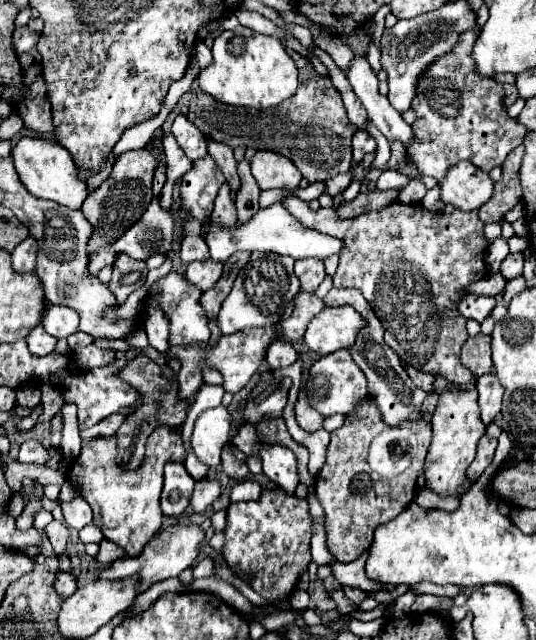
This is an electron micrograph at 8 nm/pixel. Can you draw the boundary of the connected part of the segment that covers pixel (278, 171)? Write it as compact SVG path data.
M256 151L256 155L250 159L250 167L262 191L274 187L296 189L302 179L302 175L290 159L272 151Z

